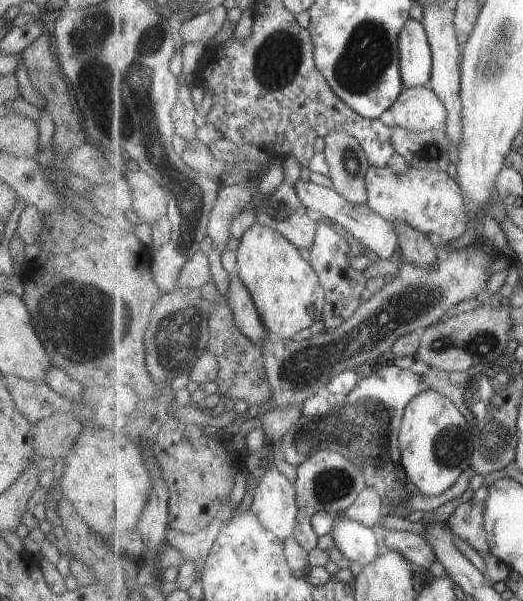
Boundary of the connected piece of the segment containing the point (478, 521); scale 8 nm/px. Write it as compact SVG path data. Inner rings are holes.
M470 498L467 502L460 502L448 519L453 534L466 541L479 554L491 551L485 530L484 506L483 501Z

